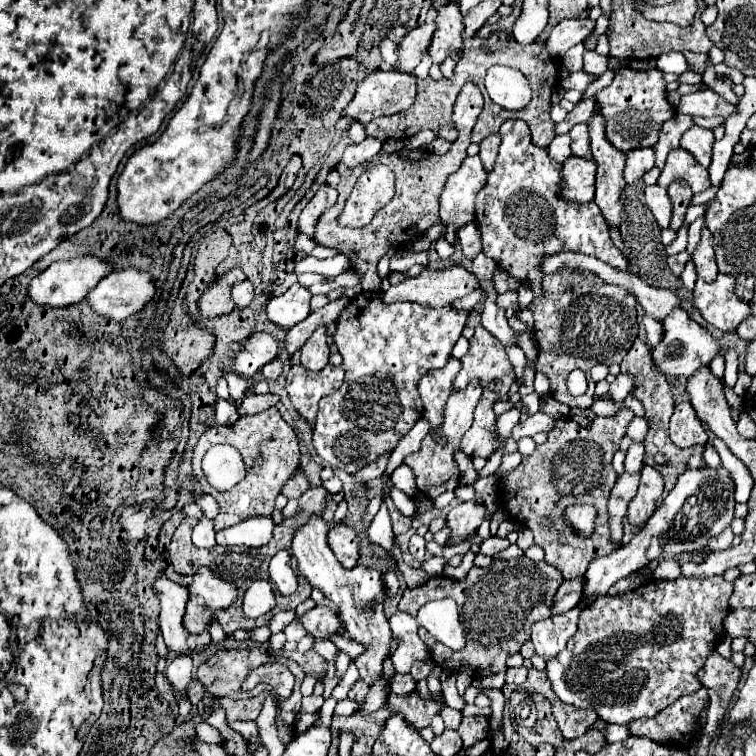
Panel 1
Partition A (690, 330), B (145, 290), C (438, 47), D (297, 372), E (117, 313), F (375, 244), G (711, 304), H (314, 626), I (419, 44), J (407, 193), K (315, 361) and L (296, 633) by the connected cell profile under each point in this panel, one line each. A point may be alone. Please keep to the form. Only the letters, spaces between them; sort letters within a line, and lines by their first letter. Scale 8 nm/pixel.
A
B E
C
D
F J
G
H
I
K
L

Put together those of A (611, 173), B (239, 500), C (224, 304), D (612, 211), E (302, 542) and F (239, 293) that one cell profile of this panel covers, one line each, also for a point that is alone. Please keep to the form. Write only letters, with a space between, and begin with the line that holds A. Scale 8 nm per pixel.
A D
B
C
E
F

